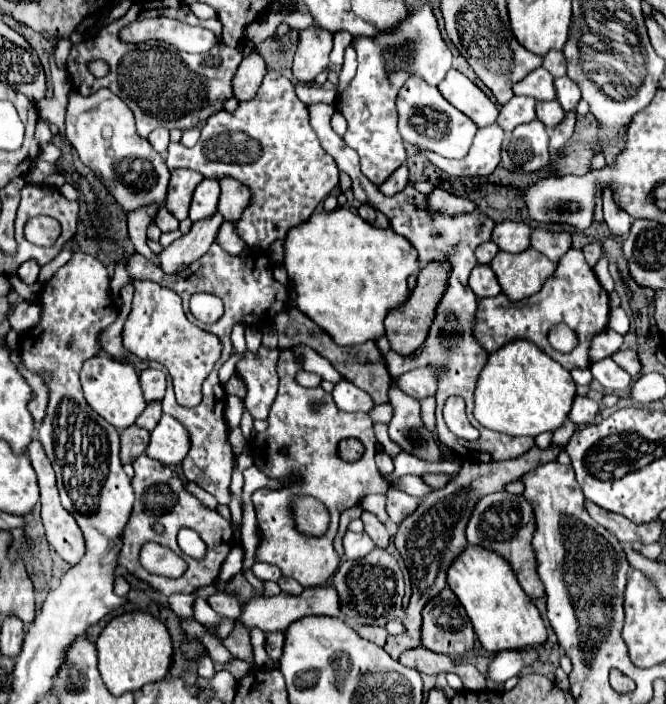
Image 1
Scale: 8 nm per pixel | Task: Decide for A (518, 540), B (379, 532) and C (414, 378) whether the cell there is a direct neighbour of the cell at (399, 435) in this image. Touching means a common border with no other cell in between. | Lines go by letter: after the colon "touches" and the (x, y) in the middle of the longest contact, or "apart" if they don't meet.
A: apart
B: apart
C: touches (404, 392)

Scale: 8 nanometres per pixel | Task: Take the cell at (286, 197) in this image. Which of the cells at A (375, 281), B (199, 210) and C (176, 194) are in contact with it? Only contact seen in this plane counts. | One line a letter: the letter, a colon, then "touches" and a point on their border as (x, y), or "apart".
A: touches (300, 223)
B: touches (212, 179)
C: touches (190, 169)

